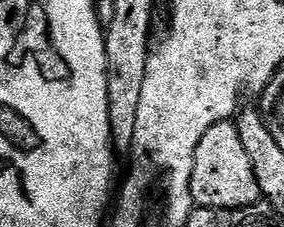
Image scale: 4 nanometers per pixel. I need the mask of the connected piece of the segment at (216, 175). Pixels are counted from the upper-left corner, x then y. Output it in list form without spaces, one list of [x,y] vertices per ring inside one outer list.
[[[231,121],[209,127],[201,143],[197,143],[191,194],[200,209],[250,209],[260,204],[261,194],[257,175],[253,175],[253,163],[249,163],[249,155],[245,155],[245,146],[241,144],[241,135]]]

